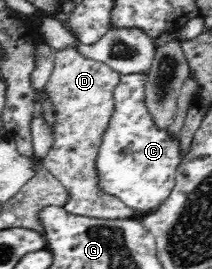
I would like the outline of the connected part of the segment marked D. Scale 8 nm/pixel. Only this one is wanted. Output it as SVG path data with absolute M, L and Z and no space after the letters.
M76 48L58 50L45 91L54 104L53 139L50 151L41 159L43 166L67 189L70 199L64 209L74 215L96 219L130 219L136 211L99 188L96 160L100 144L114 111L114 87L121 75L109 65L88 59Z

